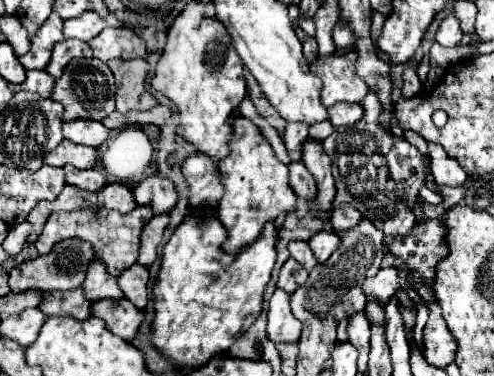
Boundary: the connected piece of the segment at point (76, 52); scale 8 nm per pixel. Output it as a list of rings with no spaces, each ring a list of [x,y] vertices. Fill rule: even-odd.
[[[64,39],[62,43],[58,43],[58,47],[54,47],[52,51],[52,59],[46,67],[46,71],[58,79],[64,71],[64,67],[72,61],[72,59],[82,59],[82,57],[92,57],[92,49],[88,43],[78,41],[78,39]]]

